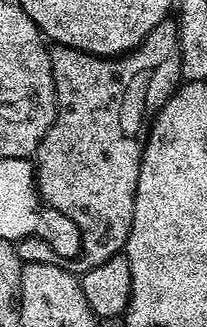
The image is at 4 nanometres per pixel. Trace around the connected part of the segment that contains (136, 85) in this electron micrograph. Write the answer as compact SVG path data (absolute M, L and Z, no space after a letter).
M169 19L158 23L158 27L154 27L154 31L150 31L150 35L146 35L146 39L137 49L132 49L129 53L119 57L99 57L93 53L83 53L74 47L66 47L65 45L56 45L51 50L52 55L52 74L54 75L54 87L56 88L56 118L52 121L52 126L46 131L46 135L40 140L40 146L34 151L34 166L36 186L39 189L39 195L49 206L57 209L72 219L78 231L81 232L81 243L83 249L77 258L64 259L58 255L44 241L37 239L22 240L16 245L16 250L21 261L27 263L54 263L58 267L62 267L66 271L82 275L86 271L90 271L90 267L98 267L98 263L106 263L106 259L110 259L115 253L124 253L128 236L130 235L130 227L134 219L134 199L138 191L138 175L140 174L140 164L142 163L142 155L144 154L144 142L146 126L155 117L156 112L166 103L166 99L181 84L182 78L180 74L180 31L175 20Z

